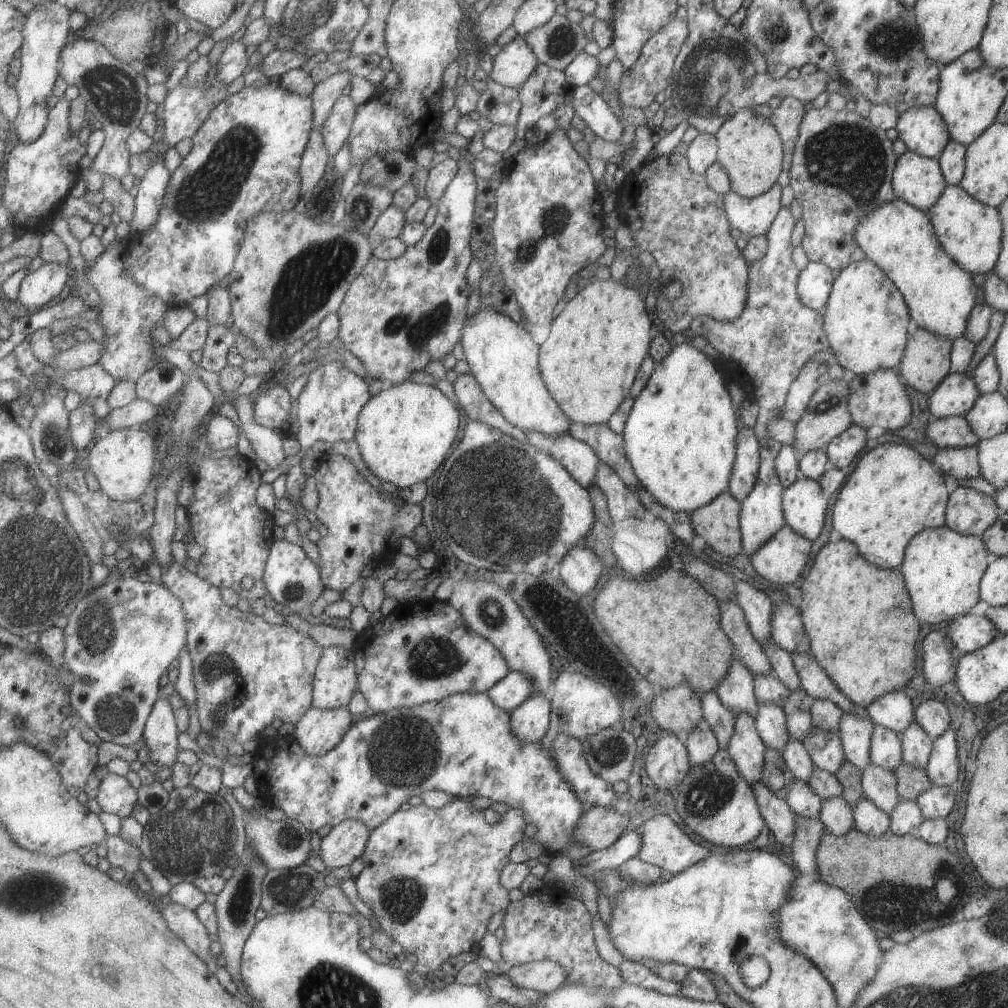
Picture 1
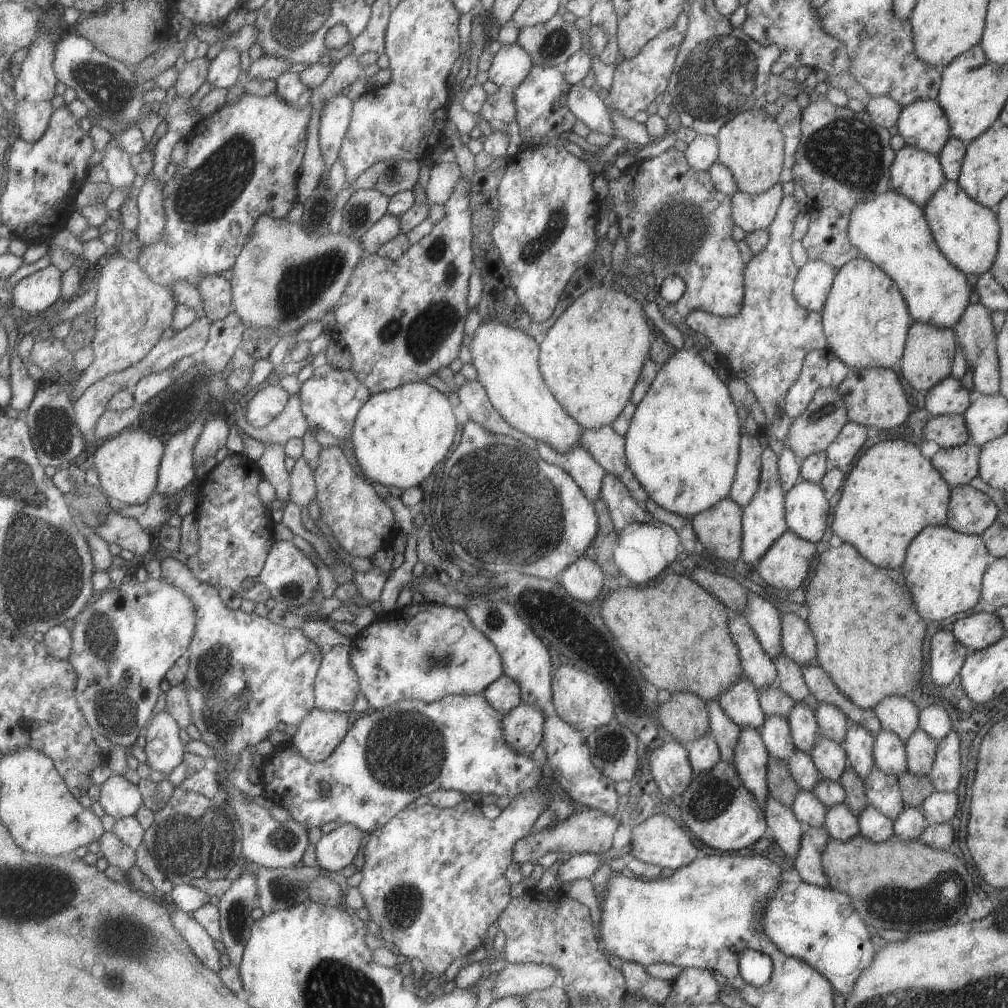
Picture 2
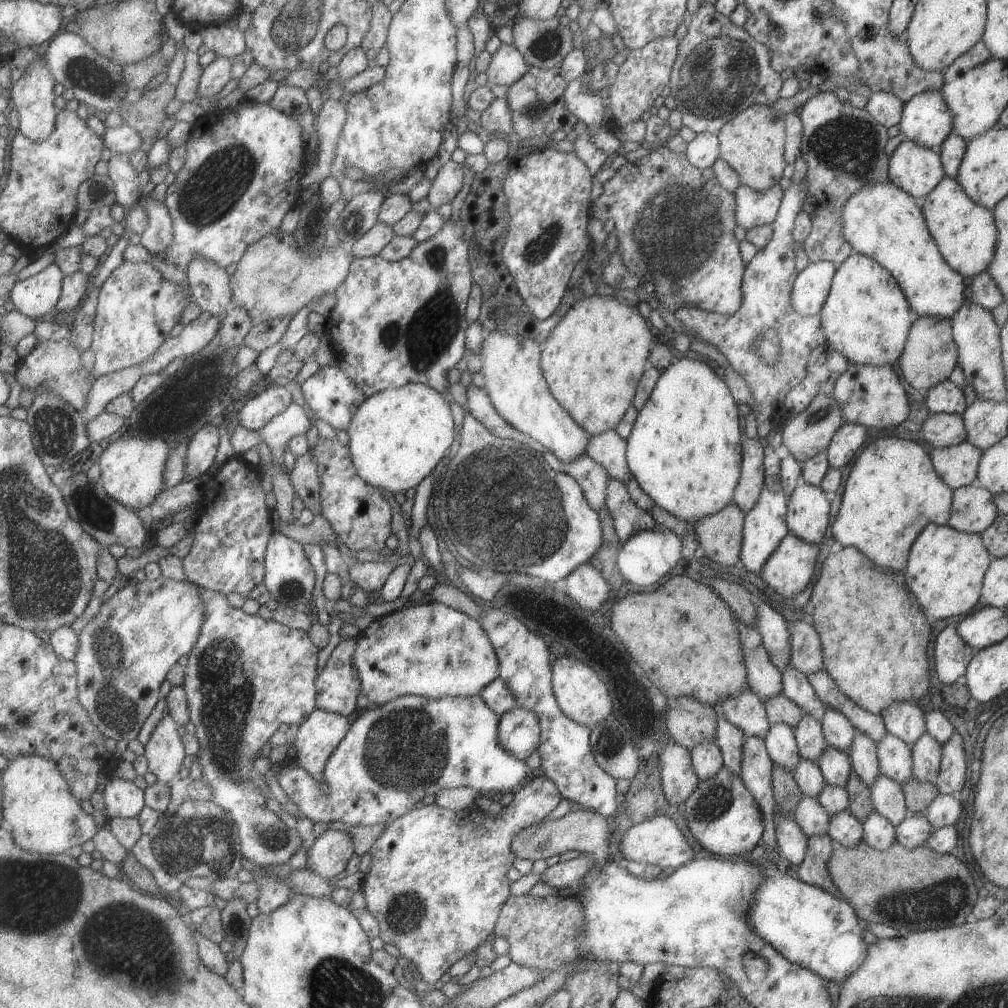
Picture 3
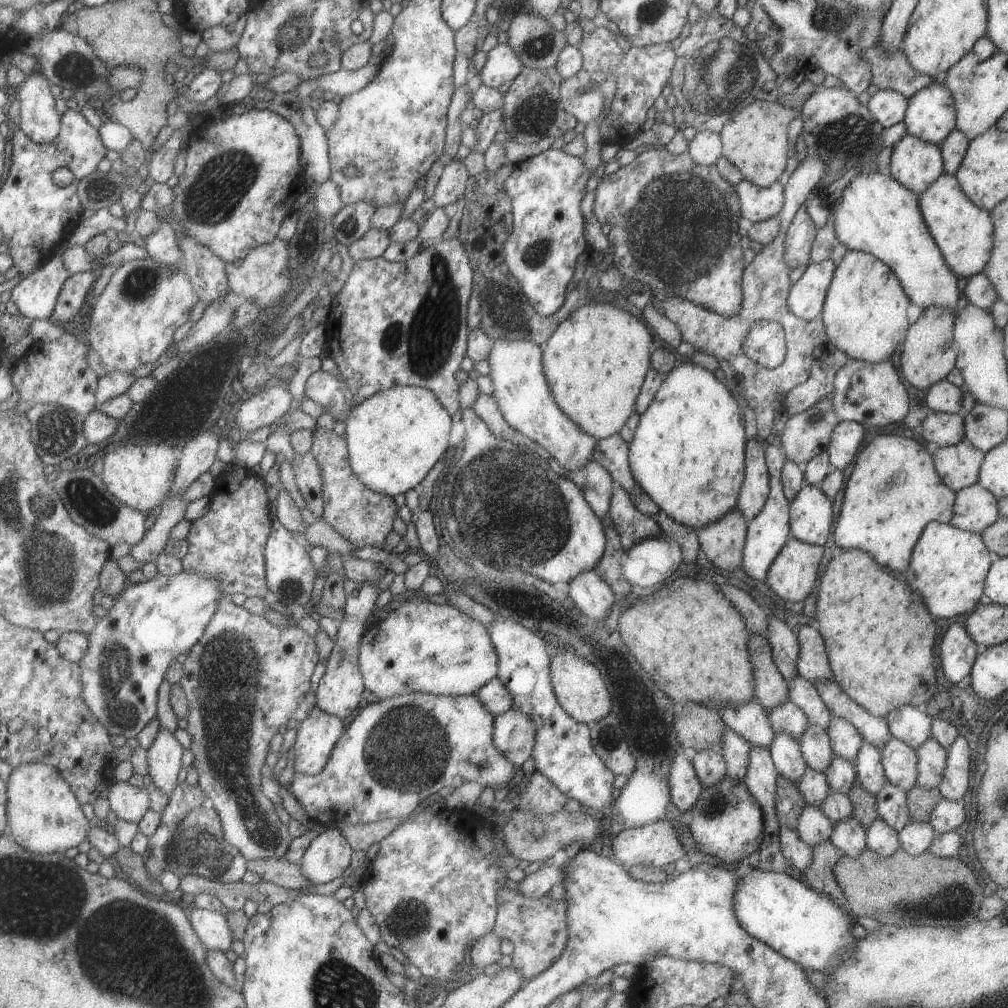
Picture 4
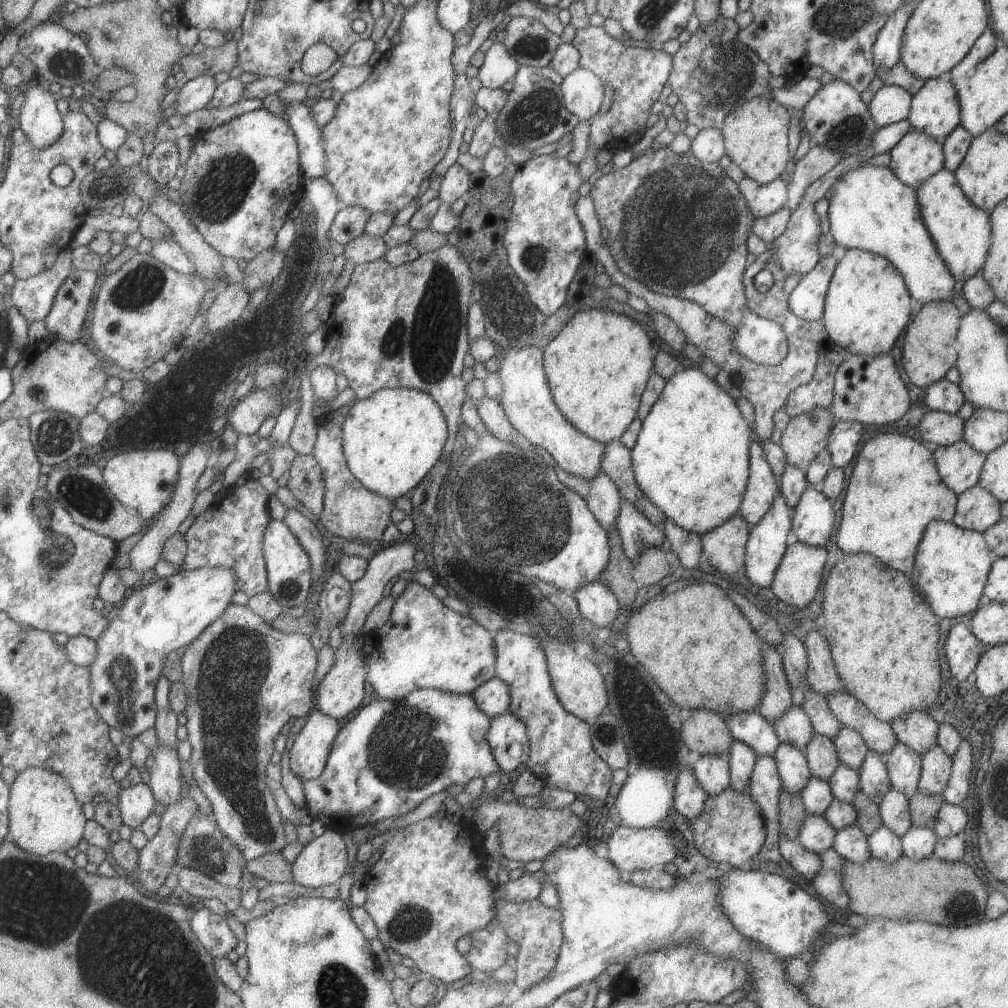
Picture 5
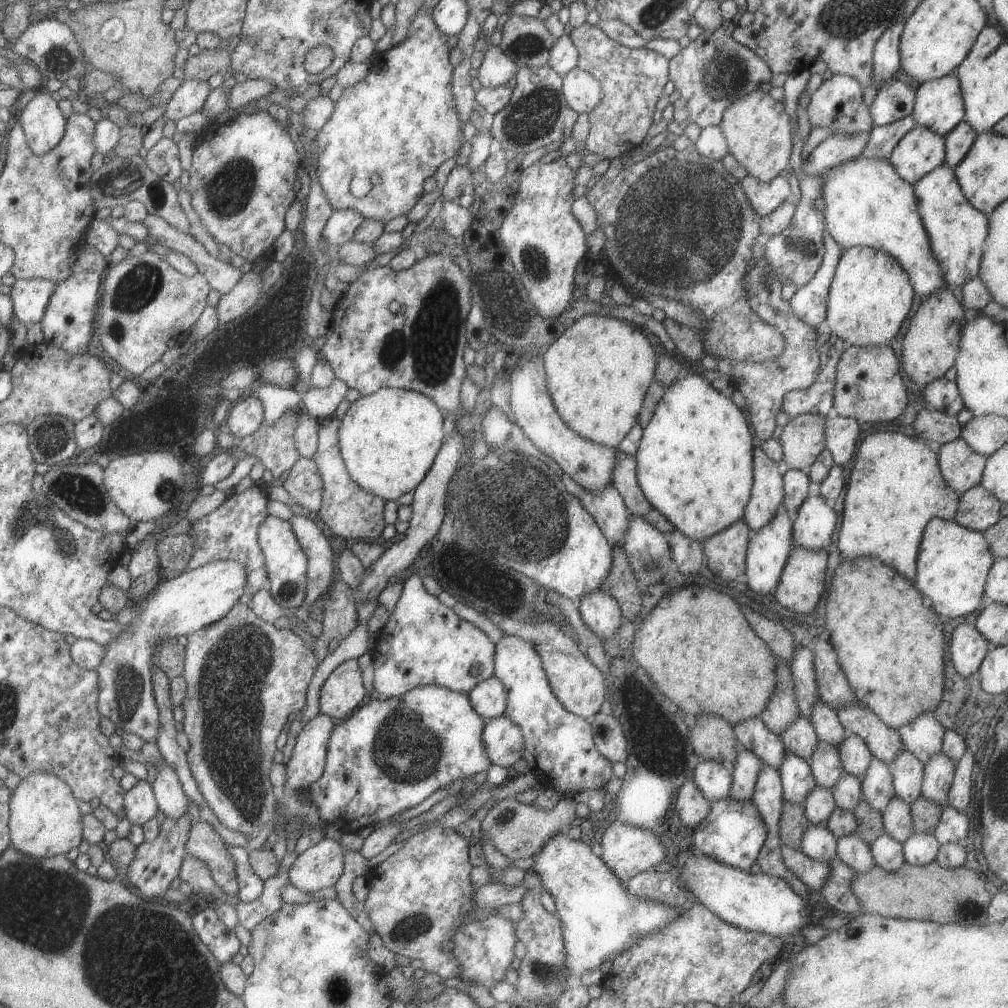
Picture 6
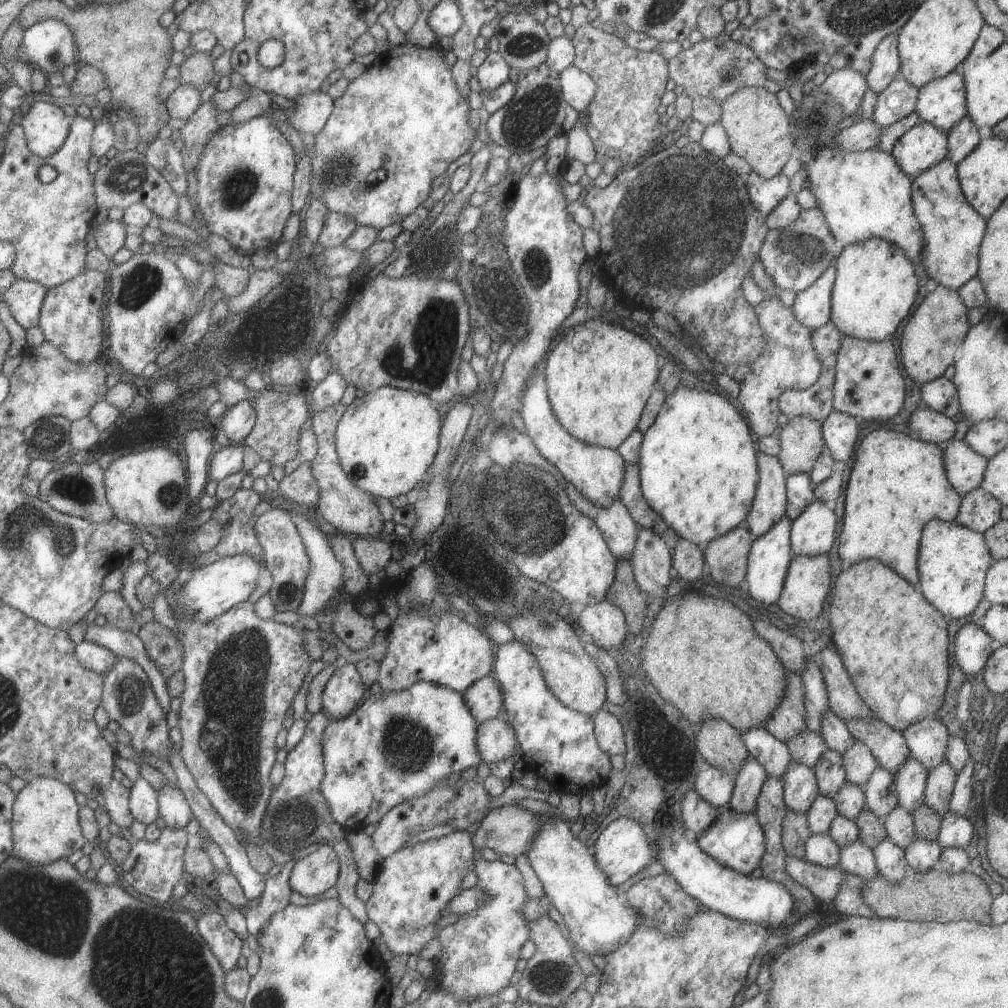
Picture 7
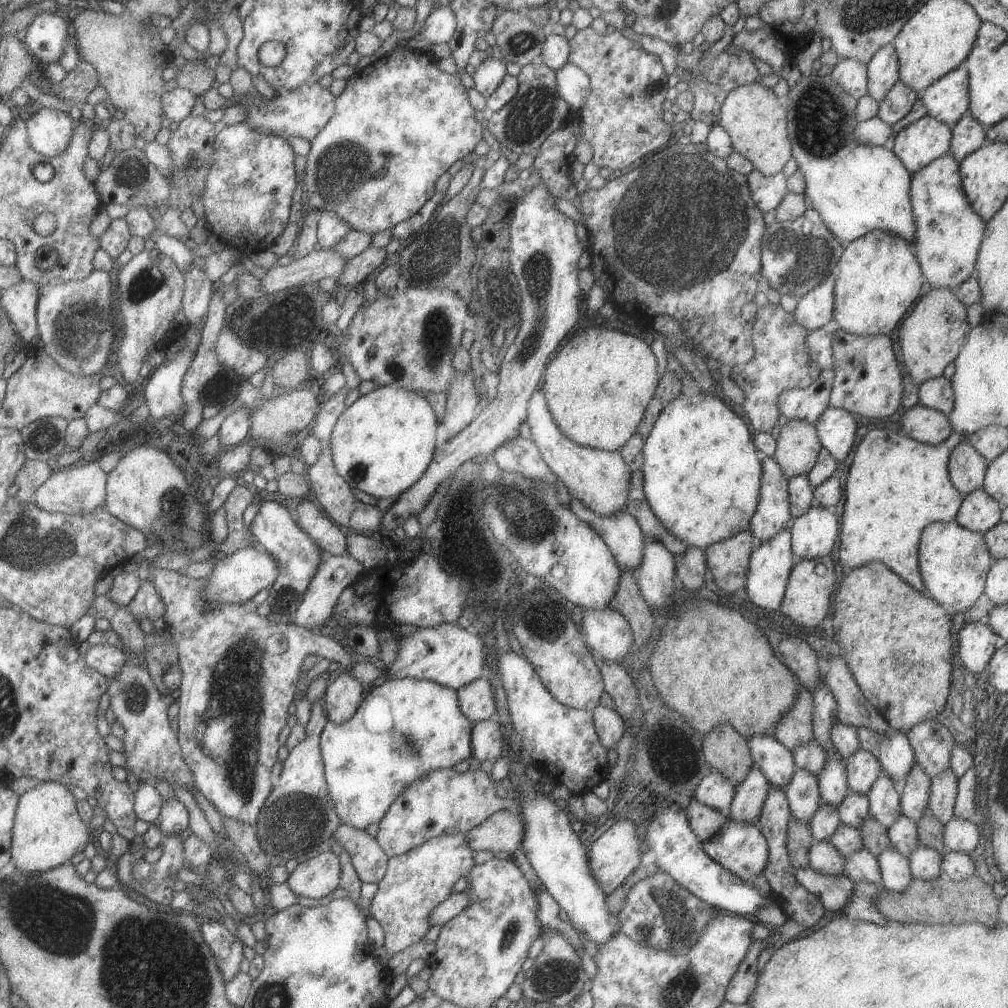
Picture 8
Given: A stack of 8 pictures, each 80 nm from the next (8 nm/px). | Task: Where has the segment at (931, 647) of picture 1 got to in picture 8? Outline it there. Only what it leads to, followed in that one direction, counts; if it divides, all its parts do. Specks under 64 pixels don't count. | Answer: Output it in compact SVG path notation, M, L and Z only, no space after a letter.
M965 624L959 632L959 659L969 672L982 672L997 648L997 634L986 624Z

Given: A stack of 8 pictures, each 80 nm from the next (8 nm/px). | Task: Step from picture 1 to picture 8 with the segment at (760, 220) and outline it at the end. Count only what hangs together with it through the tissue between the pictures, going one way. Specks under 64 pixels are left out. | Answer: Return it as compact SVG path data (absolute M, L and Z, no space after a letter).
M754 169L745 178L755 207L762 214L770 217L779 202L788 193L786 176L781 171L772 176L763 176Z

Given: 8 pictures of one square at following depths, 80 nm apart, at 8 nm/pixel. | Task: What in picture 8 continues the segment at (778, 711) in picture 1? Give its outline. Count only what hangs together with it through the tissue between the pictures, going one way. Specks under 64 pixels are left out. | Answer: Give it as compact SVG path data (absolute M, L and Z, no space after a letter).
M796 769L783 792L790 817L809 825L813 812L822 804L816 775L807 770Z

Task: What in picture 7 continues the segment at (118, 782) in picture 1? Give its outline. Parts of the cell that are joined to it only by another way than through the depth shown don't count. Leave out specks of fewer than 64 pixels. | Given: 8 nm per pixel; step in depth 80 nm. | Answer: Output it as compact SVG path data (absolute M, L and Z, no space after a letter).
M145 777L139 778L132 786L129 802L136 821L145 825L161 821L159 791L155 790Z

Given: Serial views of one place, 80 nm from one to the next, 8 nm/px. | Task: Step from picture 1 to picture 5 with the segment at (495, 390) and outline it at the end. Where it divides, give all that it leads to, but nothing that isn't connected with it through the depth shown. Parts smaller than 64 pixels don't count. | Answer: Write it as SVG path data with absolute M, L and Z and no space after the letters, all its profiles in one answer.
M535 346L497 347L494 356L497 360L497 378L501 384L499 404L509 424L528 442L547 451L568 474L581 476L585 480L595 478L595 474L602 470L603 445L573 428L555 406L546 382L542 350Z

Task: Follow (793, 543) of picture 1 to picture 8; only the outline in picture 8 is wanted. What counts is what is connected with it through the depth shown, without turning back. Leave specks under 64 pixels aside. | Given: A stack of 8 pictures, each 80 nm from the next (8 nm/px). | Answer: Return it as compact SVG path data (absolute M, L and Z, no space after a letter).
M829 555L812 560L797 559L789 572L779 612L799 626L805 628L817 626L829 612L829 600L834 582L833 562Z

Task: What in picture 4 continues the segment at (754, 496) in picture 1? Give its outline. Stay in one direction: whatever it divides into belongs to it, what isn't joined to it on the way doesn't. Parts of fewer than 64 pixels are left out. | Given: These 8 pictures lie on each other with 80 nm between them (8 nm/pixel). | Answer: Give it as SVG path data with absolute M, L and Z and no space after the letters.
M767 445L764 448L764 460L769 476L769 492L767 492L767 500L761 510L746 522L745 543L742 549L743 571L749 578L763 583L765 583L765 576L767 576L771 562L779 554L779 550L787 541L790 532L789 502L785 499L781 483L781 470L785 458L777 448Z

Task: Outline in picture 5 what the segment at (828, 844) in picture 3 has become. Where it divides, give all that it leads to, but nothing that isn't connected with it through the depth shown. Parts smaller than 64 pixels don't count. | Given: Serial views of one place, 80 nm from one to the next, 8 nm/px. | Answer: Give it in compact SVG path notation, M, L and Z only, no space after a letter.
M821 850L818 853L821 860L821 868L817 870L817 874L813 876L810 883L813 889L829 902L837 907L838 913L843 915L847 913L849 898L841 886L841 870L843 870L843 858L833 850Z

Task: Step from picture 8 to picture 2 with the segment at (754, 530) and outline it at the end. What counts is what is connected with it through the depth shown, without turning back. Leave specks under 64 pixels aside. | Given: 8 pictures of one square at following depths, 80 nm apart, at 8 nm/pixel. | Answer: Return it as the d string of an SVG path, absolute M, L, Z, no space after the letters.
M742 432L738 441L738 460L729 498L741 509L745 508L757 491L760 476L760 455L764 443L760 437Z

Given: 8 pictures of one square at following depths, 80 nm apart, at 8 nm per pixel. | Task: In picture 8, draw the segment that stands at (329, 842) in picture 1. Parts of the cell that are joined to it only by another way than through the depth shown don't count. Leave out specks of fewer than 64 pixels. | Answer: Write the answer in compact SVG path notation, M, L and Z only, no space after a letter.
M332 851L316 853L315 856L307 859L305 862L300 862L286 879L288 887L293 894L298 897L308 899L318 899L330 894L332 890L338 887L341 876L340 862L338 856L335 856Z

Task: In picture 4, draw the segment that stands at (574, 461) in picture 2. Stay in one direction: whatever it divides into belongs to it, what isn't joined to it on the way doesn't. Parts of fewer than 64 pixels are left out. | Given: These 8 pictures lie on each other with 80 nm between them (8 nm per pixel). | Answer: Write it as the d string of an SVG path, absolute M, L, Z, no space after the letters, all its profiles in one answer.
M549 456L547 462L552 472L571 480L581 490L589 509L600 520L608 517L613 481L599 464L594 461L585 462L579 470L569 471L559 466L555 458L551 456Z

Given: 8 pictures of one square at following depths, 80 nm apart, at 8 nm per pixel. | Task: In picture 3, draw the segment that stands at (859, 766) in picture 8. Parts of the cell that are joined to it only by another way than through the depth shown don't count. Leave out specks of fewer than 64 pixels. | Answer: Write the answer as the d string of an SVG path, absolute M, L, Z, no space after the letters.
M826 707L819 724L826 745L833 746L837 750L849 751L856 729L843 714Z

